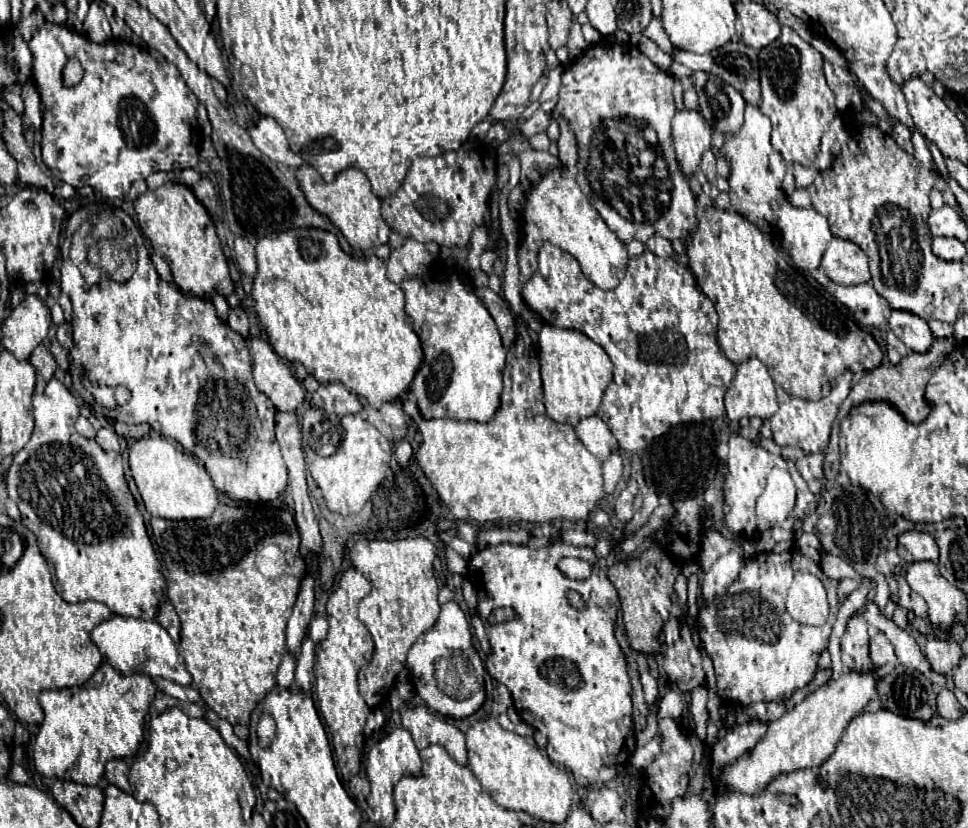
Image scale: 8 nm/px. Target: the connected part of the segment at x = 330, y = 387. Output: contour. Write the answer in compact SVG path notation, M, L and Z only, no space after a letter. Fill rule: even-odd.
M328 383L320 385L320 389L312 395L312 403L326 413L336 413L336 415L350 415L358 413L362 409L358 395L350 393L342 383Z

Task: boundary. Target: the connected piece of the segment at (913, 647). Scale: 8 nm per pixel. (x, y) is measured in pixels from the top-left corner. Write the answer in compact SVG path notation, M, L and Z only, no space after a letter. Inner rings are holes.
M874 603L868 605L868 611L864 613L864 619L866 619L870 625L878 627L878 629L886 635L886 639L892 643L892 647L894 647L894 651L896 651L898 661L900 661L904 667L916 669L916 671L924 673L932 683L938 683L938 685L946 687L946 677L940 677L938 673L932 673L932 667L928 665L924 653L922 653L922 649L918 647L918 643L914 641L914 637L912 637L910 633L902 631L900 627L896 627L894 621L886 619Z

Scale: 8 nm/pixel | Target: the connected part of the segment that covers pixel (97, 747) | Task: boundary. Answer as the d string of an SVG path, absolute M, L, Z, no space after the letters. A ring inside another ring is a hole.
M102 663L102 667L92 675L88 683L78 689L54 689L40 693L40 705L46 713L44 723L36 735L34 743L34 763L40 775L76 781L82 785L98 785L104 775L104 765L112 757L130 757L138 751L144 739L144 717L150 711L158 687L144 673L122 675L110 663Z

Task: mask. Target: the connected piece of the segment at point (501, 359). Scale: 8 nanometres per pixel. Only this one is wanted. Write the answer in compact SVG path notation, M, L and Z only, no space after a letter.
M419 279L400 283L406 293L408 323L420 337L424 351L424 359L410 385L418 411L424 419L446 417L488 423L500 407L502 369L507 355L500 333L496 333L496 323L464 283Z

